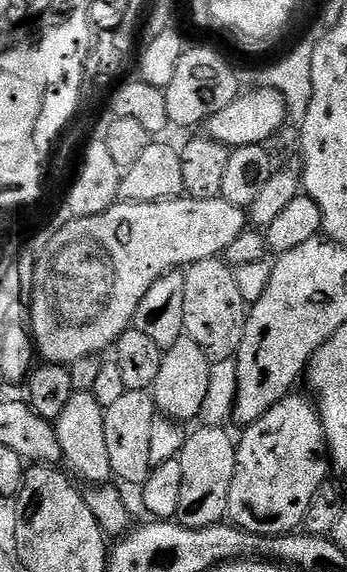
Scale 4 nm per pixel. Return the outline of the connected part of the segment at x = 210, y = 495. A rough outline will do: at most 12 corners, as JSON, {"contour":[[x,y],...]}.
{"contour":[[202,424],[179,460],[176,522],[220,525],[229,512],[237,441]]}

